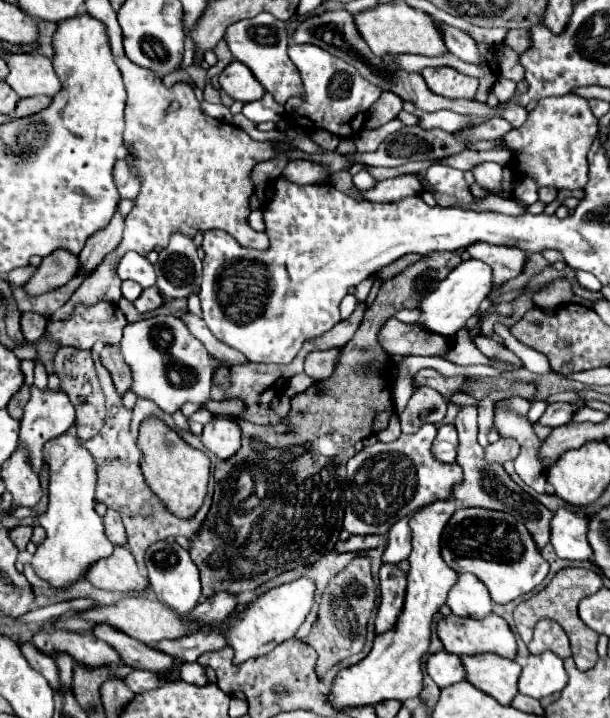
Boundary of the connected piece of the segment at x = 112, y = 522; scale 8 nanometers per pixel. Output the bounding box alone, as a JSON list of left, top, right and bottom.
[102,508,126,544]

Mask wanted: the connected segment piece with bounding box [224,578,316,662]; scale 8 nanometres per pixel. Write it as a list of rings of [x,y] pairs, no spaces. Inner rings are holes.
[[[298,578],[294,582],[272,588],[270,592],[266,592],[266,596],[260,596],[258,600],[254,600],[244,612],[238,614],[238,618],[234,622],[230,622],[230,624],[224,622],[224,626],[228,626],[228,630],[226,630],[228,644],[236,652],[236,662],[264,656],[276,644],[292,638],[296,634],[296,630],[302,626],[302,622],[306,620],[312,604],[314,604],[314,596],[316,596],[316,582],[310,578]]]

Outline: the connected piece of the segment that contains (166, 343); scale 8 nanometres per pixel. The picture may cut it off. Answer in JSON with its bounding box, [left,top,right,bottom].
[120,314,224,412]

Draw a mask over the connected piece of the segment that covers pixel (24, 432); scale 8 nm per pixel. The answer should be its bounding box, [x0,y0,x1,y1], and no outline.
[20,388,74,472]

